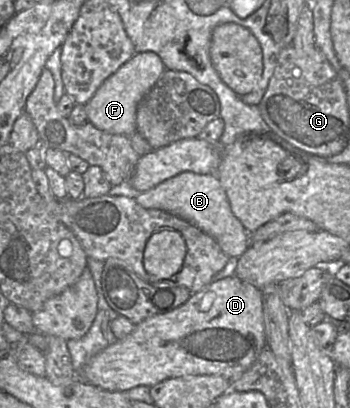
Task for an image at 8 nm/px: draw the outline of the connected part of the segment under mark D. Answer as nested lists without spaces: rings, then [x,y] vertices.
[[[236,275],[206,285],[172,311],[155,314],[136,324],[133,331],[96,354],[84,367],[80,379],[109,391],[125,392],[136,386],[154,386],[169,378],[219,375],[233,381],[247,371],[267,347],[263,294]]]

